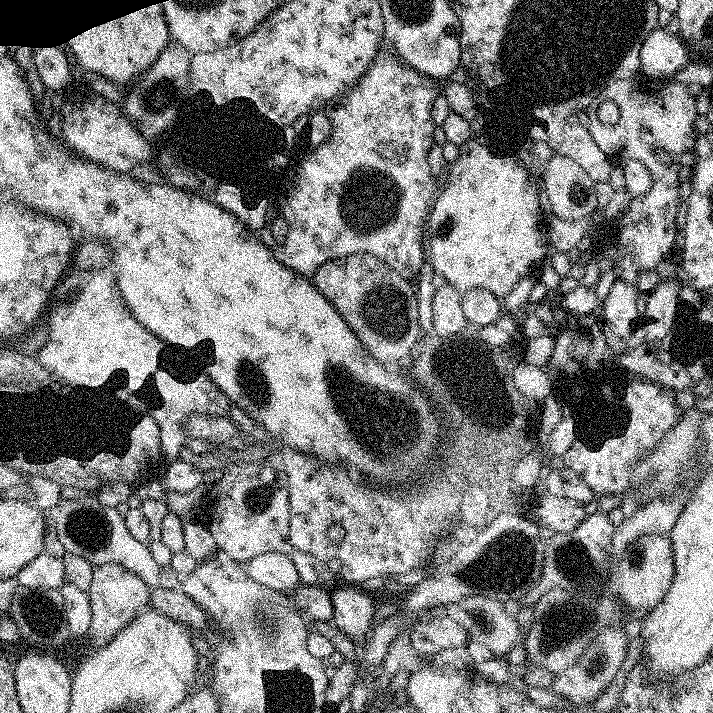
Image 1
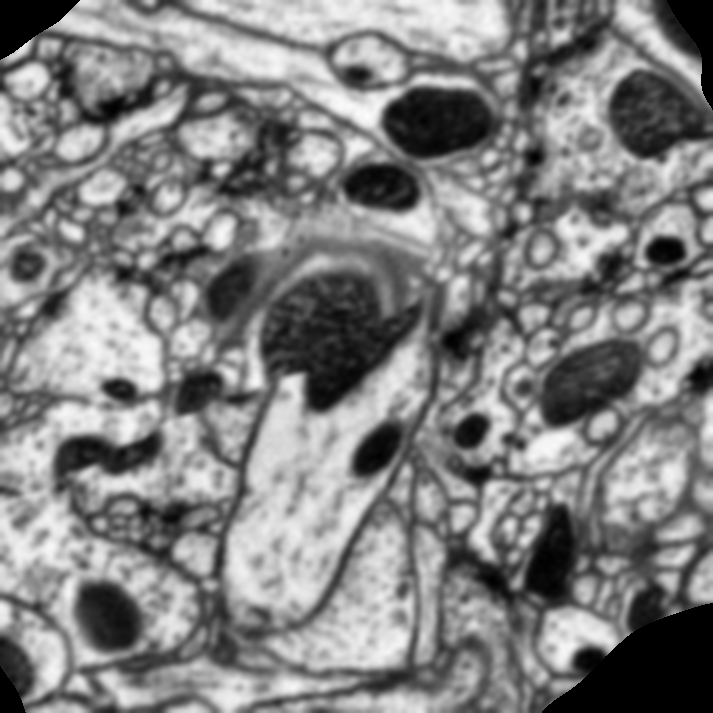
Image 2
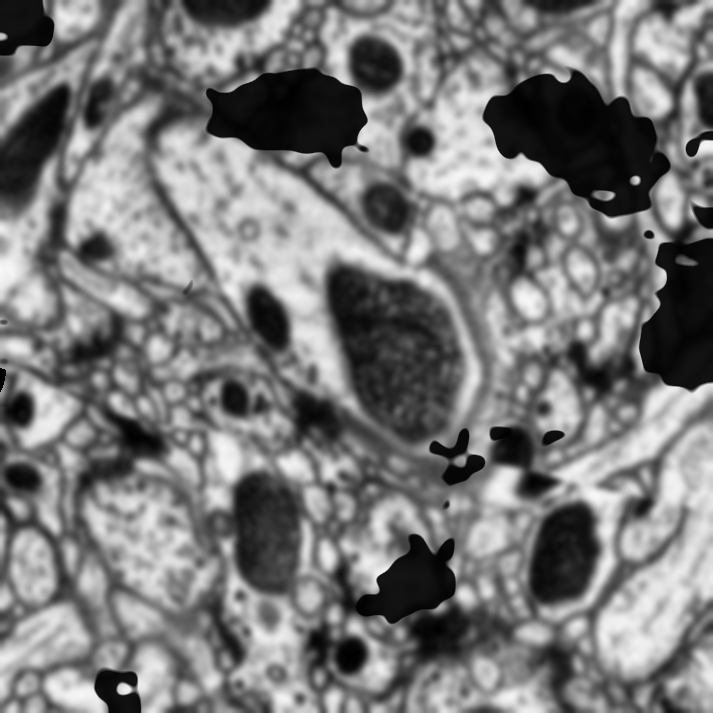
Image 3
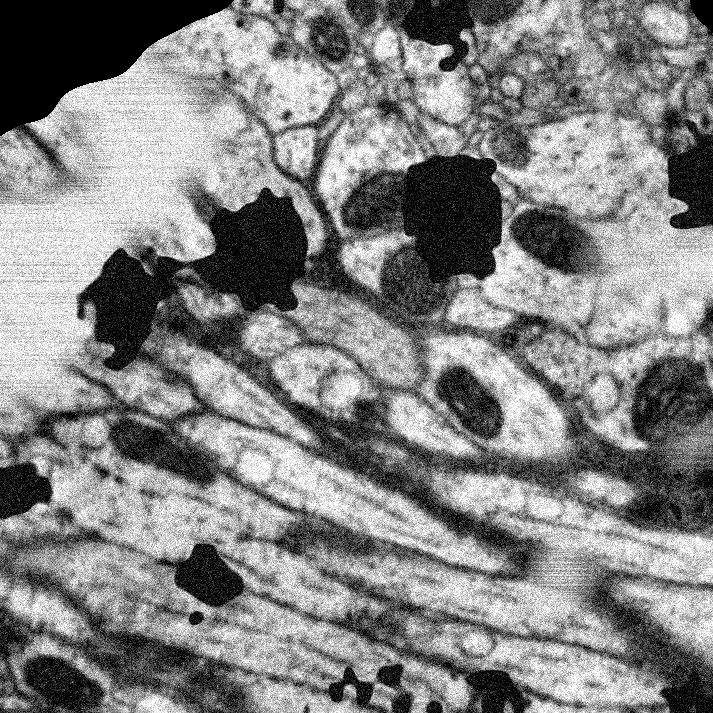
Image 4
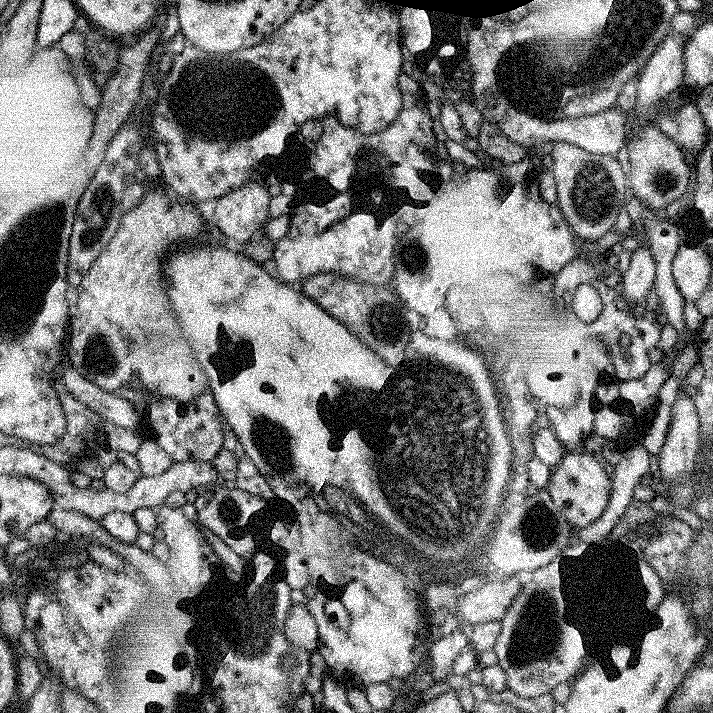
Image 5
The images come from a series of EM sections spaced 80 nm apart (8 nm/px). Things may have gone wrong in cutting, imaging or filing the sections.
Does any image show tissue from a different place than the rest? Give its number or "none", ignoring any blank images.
4

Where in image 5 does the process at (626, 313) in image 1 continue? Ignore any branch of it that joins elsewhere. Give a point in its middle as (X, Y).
(636, 285)

